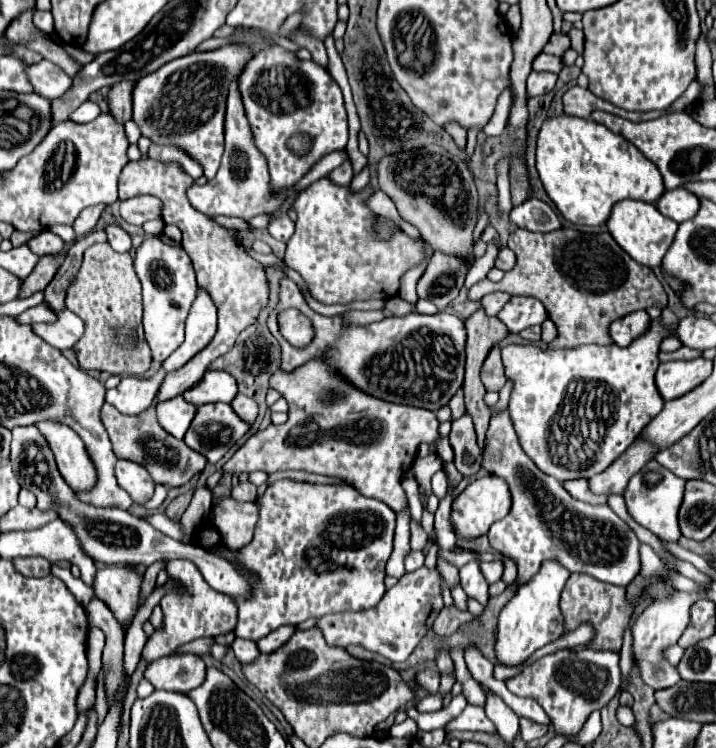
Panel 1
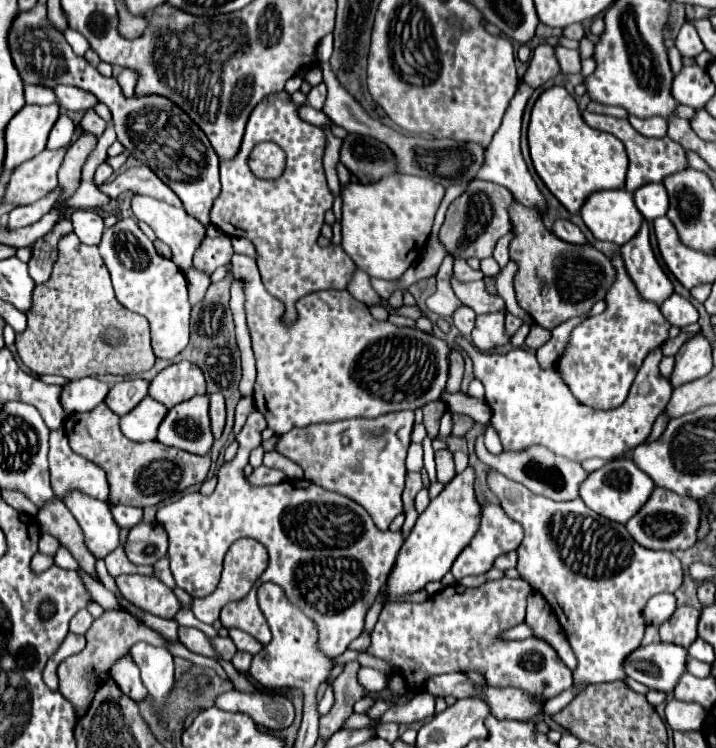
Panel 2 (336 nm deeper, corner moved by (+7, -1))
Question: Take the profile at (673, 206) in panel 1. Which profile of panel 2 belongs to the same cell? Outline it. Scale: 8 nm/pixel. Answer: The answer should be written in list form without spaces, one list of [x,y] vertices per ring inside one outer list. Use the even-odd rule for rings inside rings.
[[[648,183],[634,191],[634,203],[646,221],[654,221],[656,217],[666,215],[668,211],[668,195],[662,183]]]

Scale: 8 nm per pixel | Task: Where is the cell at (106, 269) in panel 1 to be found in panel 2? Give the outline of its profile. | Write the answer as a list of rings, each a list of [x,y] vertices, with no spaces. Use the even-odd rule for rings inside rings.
[[[74,233],[64,235],[58,241],[58,257],[54,261],[52,277],[44,285],[36,285],[32,293],[32,309],[26,313],[28,325],[24,335],[16,335],[16,351],[20,361],[36,375],[60,375],[66,379],[82,379],[88,375],[138,375],[154,365],[154,353],[150,347],[150,329],[146,317],[128,311],[114,297],[114,289],[108,277],[108,269],[100,259],[96,247],[80,243]]]

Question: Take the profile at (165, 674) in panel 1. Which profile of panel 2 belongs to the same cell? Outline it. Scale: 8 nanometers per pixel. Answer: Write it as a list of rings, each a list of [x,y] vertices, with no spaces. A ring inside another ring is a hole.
[[[228,691],[216,699],[216,707],[222,711],[240,711],[248,713],[258,727],[270,731],[288,729],[294,721],[294,707],[286,697],[272,697],[264,693],[244,693],[244,691]]]

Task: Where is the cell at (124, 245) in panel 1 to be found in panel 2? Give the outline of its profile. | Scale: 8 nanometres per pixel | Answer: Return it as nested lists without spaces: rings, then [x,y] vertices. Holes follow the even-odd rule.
[[[76,209],[70,217],[74,233],[78,235],[78,239],[86,245],[98,245],[100,237],[104,233],[104,223],[102,217],[96,211],[88,211],[88,209]]]

